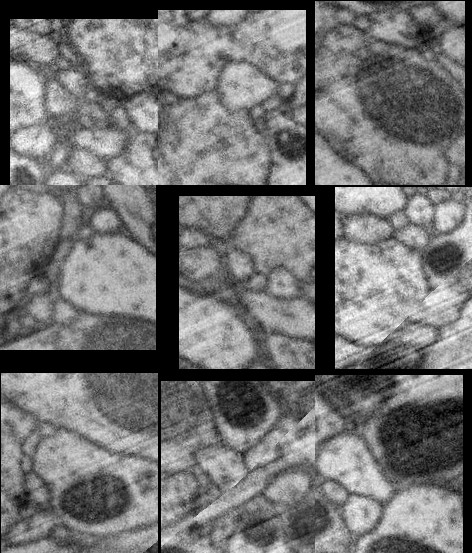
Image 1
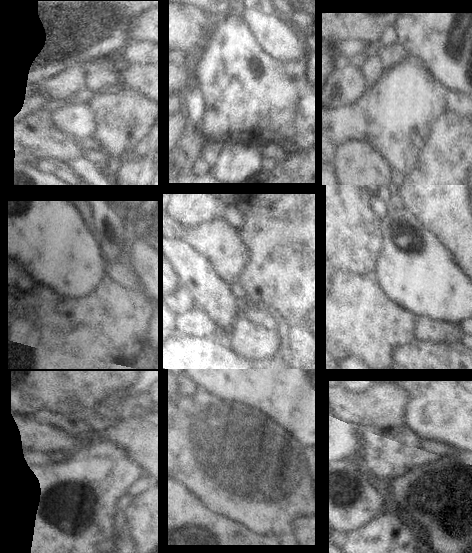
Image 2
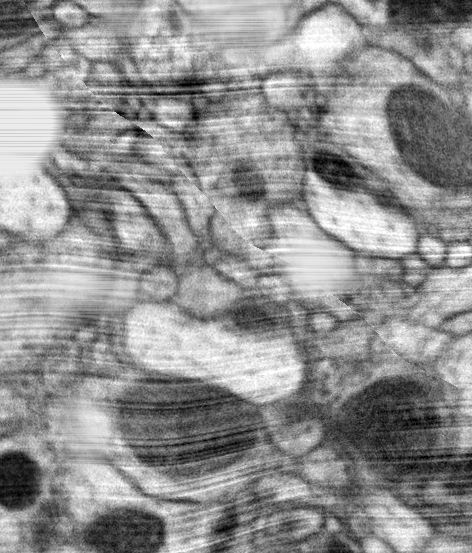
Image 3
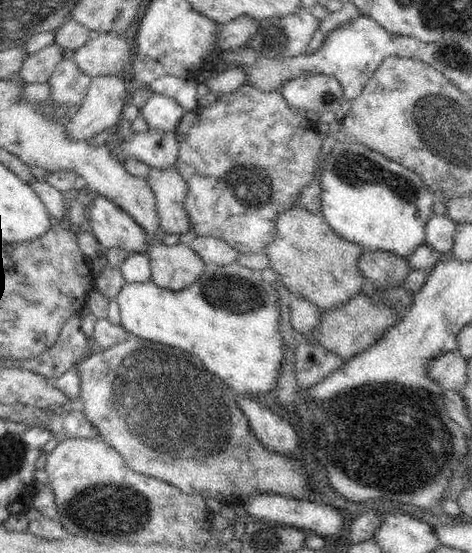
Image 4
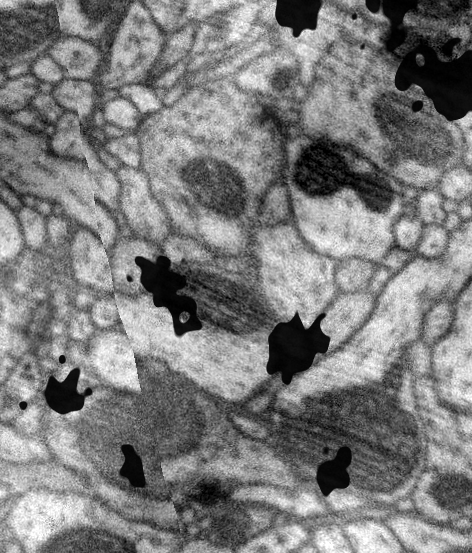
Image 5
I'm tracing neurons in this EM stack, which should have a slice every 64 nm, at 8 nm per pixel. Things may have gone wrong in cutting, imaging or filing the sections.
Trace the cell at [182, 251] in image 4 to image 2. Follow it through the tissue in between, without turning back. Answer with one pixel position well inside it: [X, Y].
[251, 341]

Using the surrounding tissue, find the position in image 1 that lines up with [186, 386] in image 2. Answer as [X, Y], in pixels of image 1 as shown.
[69, 305]

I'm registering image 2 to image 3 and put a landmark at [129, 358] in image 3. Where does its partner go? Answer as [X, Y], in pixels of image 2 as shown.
[201, 379]

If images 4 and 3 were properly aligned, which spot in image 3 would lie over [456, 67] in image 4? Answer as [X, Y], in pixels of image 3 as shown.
[426, 56]

